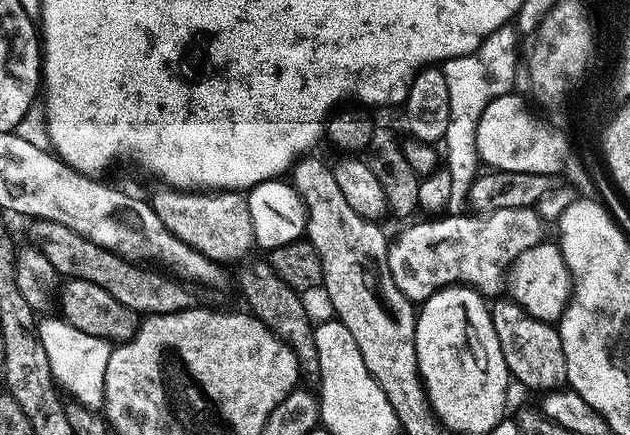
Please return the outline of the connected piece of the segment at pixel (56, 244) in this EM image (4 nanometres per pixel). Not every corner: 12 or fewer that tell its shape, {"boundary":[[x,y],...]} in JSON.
{"boundary":[[57,223],[32,246],[66,280],[91,281],[146,316],[187,311],[192,290]]}

